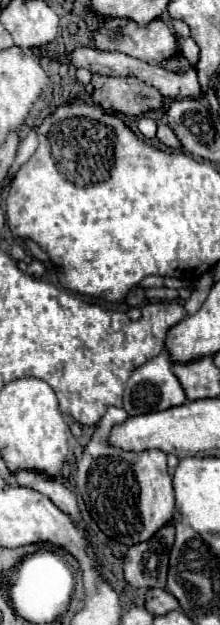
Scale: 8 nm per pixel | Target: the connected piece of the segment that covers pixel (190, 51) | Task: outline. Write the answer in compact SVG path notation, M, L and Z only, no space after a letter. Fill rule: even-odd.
M178 38L178 50L190 60L192 66L196 66L198 62L198 46L192 38Z

